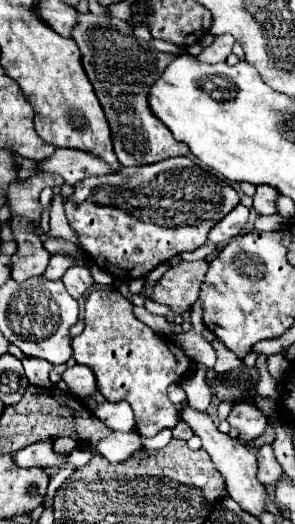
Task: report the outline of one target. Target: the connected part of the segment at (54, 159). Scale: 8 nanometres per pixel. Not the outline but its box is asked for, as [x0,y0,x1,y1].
[37,149,111,185]

